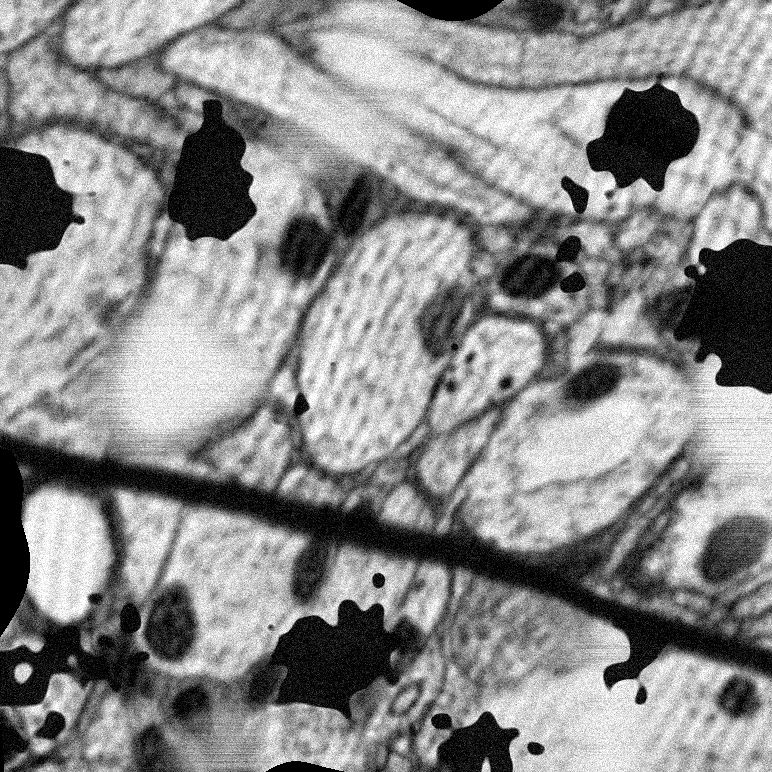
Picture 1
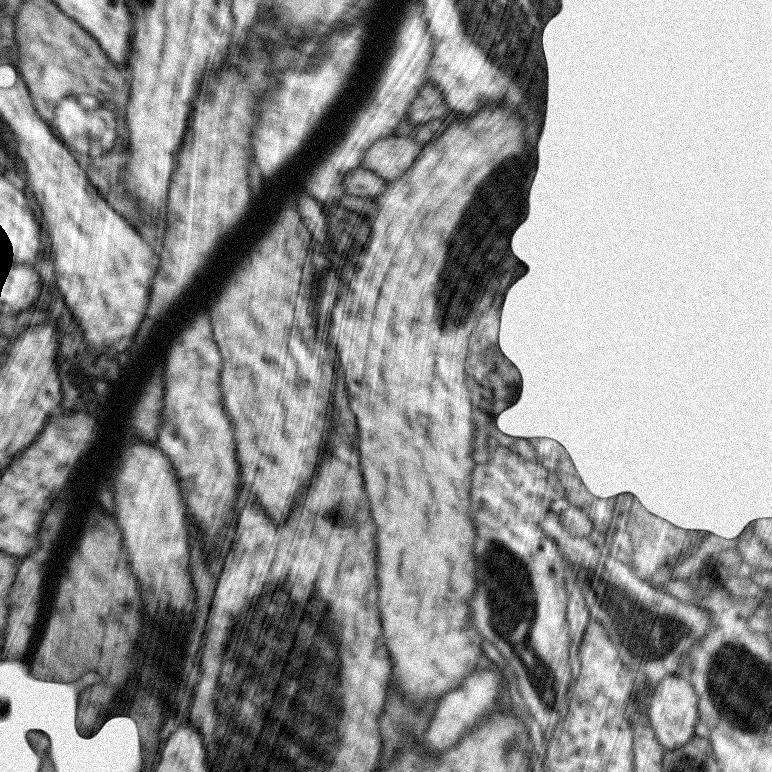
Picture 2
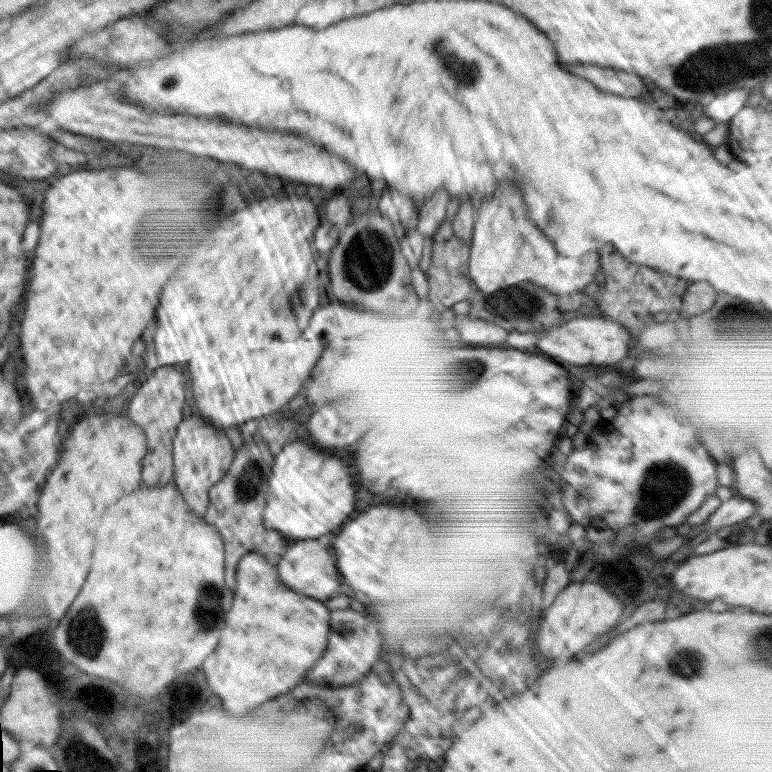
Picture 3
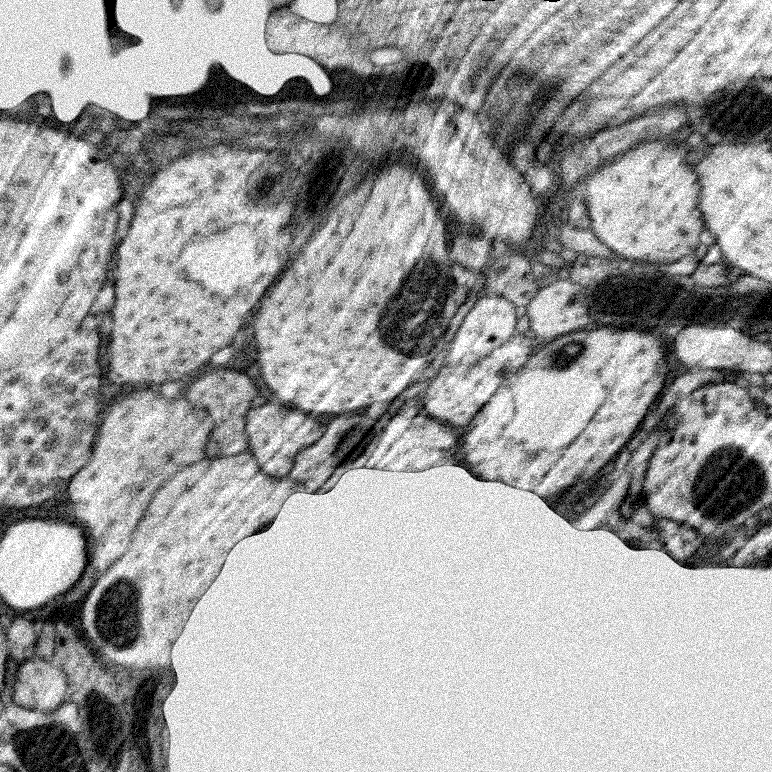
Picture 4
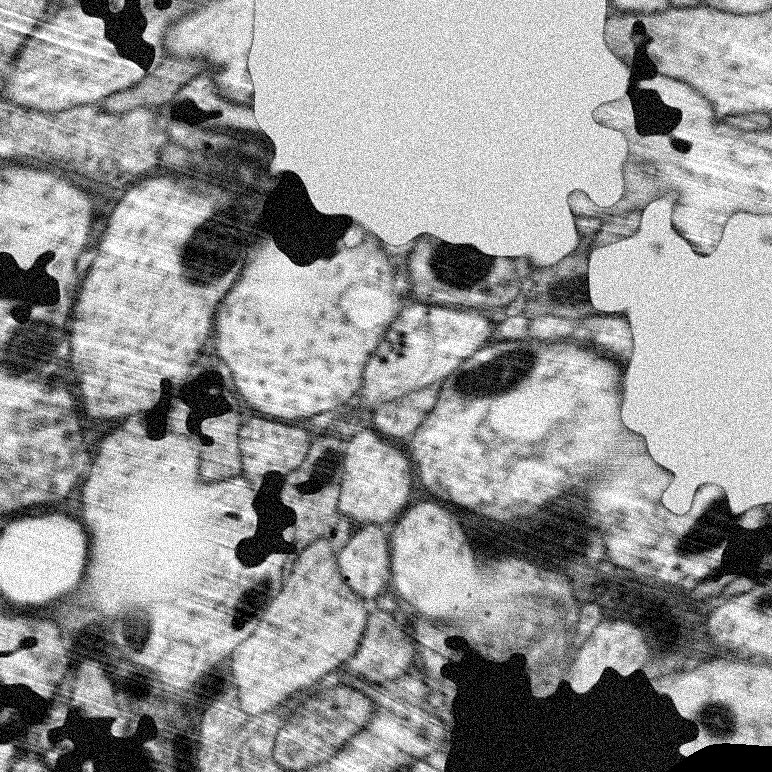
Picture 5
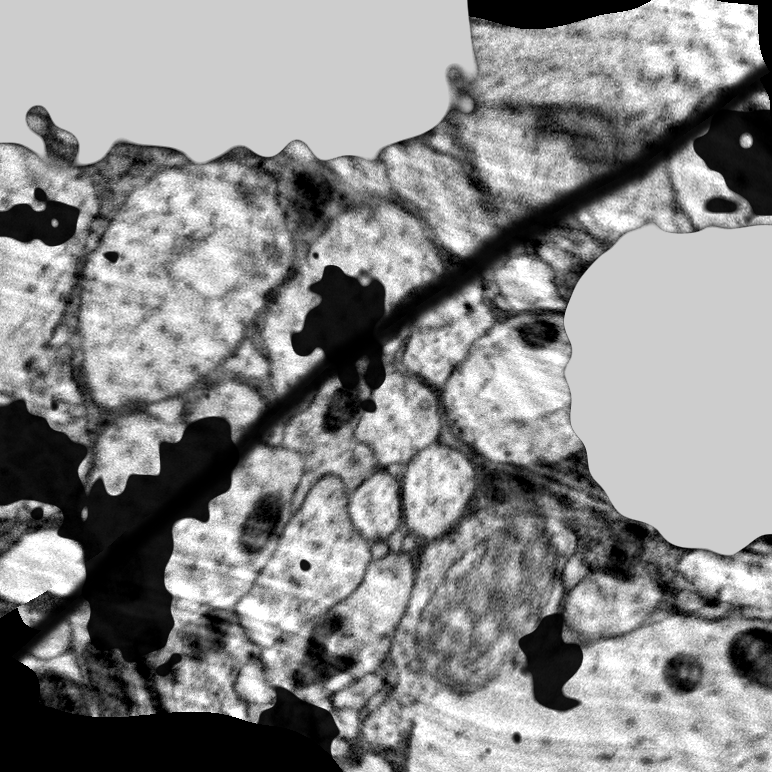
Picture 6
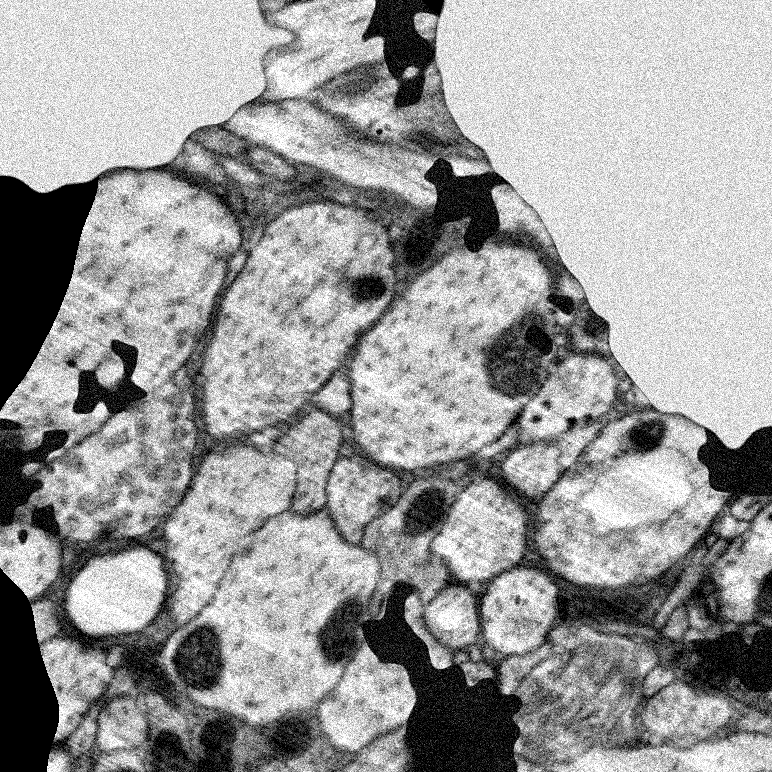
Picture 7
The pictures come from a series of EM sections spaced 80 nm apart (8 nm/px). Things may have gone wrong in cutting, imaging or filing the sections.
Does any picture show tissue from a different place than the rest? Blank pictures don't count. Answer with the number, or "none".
2

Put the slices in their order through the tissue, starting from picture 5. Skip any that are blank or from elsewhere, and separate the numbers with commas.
5, 3, 1, 7, 6, 4

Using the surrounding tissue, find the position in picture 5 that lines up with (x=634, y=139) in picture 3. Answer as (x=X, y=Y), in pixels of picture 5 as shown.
(x=766, y=166)

